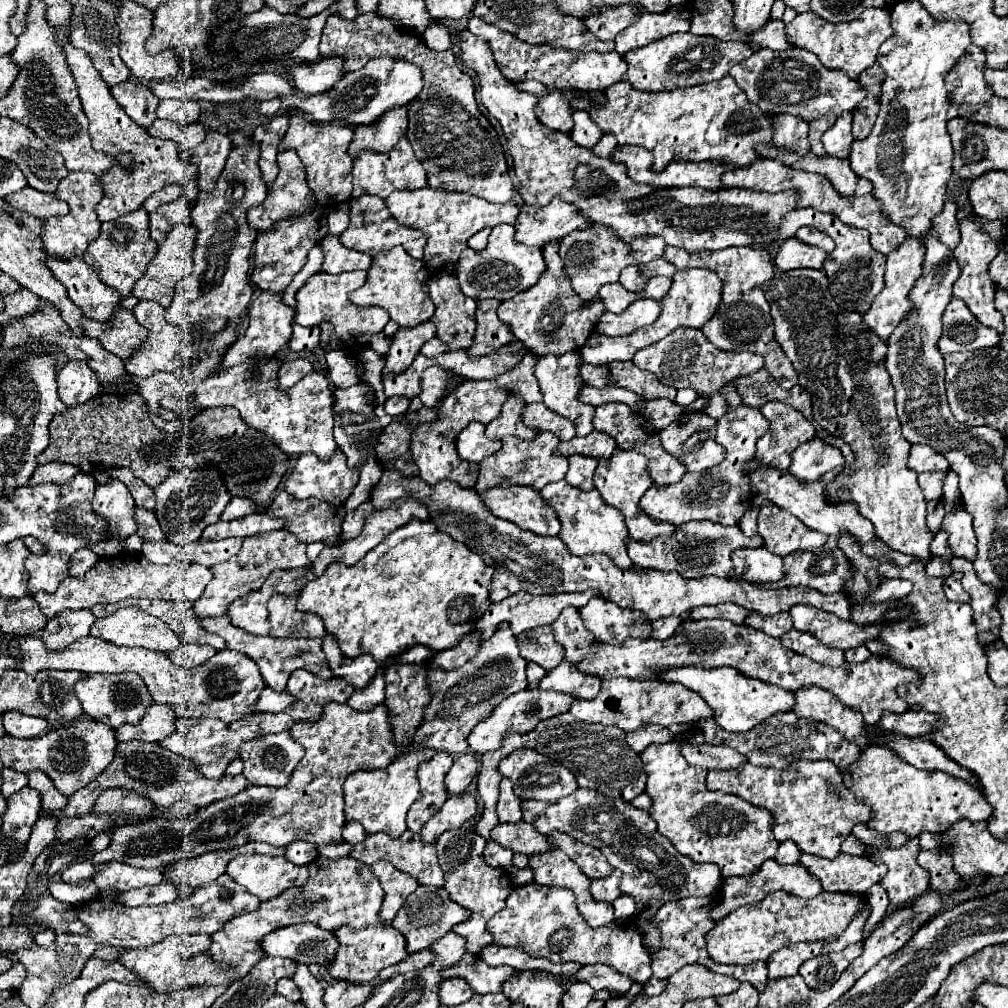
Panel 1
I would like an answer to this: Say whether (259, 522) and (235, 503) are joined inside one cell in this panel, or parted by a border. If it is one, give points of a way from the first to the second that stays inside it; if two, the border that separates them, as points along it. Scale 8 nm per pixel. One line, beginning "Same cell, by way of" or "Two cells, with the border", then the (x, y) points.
Two cells, with the border (221, 521), (230, 521), (231, 519), (235, 520), (250, 515), (251, 513), (256, 513), (258, 510)

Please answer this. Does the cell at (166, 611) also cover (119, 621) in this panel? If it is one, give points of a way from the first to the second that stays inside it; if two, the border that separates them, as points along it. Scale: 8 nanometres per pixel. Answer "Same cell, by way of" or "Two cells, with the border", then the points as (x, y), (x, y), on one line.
Two cells, with the border (97, 619), (105, 618), (123, 607), (138, 607), (144, 610), (144, 612), (160, 618), (183, 643)

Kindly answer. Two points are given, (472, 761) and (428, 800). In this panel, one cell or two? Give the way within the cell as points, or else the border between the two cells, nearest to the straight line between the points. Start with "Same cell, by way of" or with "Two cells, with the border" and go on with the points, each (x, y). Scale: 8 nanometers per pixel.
Two cells, with the border (449, 795), (449, 792), (447, 791), (445, 785), (445, 777), (446, 774), (450, 771), (452, 764), (454, 764), (455, 757)

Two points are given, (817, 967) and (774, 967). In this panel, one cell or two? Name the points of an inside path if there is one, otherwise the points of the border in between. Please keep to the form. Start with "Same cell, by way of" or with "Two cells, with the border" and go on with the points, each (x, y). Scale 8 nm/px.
Two cells, with the border (799, 975), (800, 966), (802, 966), (802, 964), (806, 962), (806, 960), (811, 960), (812, 958), (821, 956)

